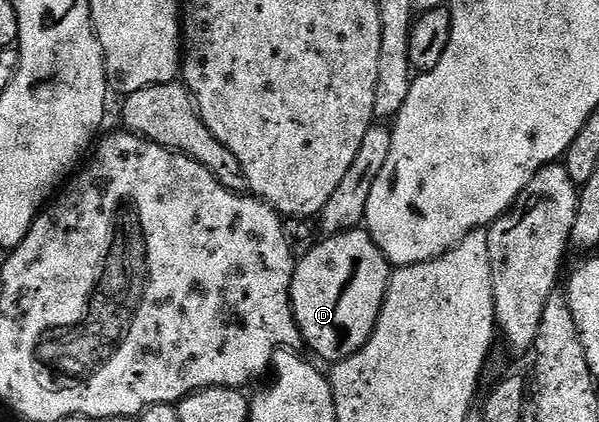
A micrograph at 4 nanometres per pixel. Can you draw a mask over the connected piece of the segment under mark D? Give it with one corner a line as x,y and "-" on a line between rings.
363,228
342,230
339,234
324,237
316,241
305,257
296,261
295,275
291,281
291,307
299,337
305,346
307,342
308,348
316,354
316,359
324,358
327,364
334,364
353,356
353,352
365,345
377,324
392,273
391,263

